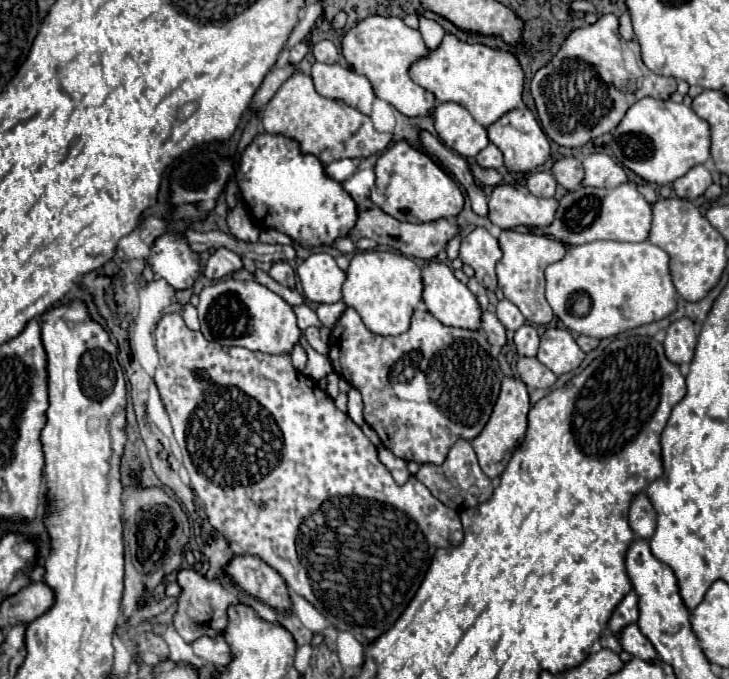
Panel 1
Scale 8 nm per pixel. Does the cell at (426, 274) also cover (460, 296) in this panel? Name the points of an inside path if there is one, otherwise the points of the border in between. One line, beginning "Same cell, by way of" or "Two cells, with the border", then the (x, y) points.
Same cell, by way of (446, 277)

